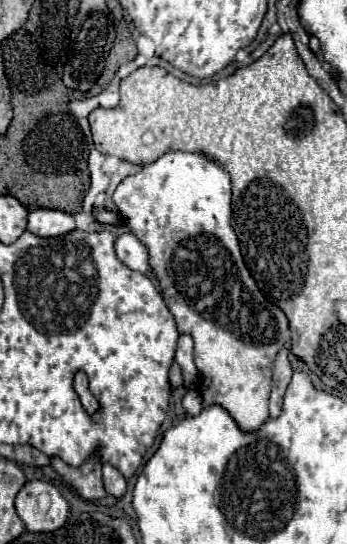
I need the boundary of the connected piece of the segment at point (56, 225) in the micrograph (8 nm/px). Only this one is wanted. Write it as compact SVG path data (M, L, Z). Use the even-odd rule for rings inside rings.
M36 209L28 213L28 231L38 237L62 237L74 231L74 217L64 211Z

